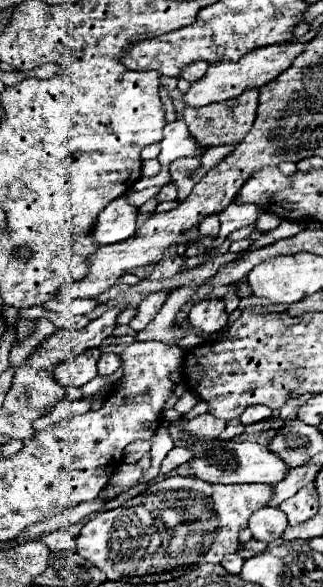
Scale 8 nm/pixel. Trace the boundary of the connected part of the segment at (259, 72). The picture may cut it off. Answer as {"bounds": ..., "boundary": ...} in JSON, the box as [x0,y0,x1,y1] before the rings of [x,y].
{"bounds":[185,41,305,107],"boundary":[[[295,41],[291,45],[269,45],[265,49],[257,49],[257,53],[247,53],[237,63],[227,61],[227,63],[221,63],[221,65],[211,65],[207,75],[201,81],[193,83],[191,89],[185,93],[185,103],[191,105],[191,107],[203,107],[203,105],[209,105],[209,103],[235,99],[247,89],[259,89],[265,83],[273,81],[277,75],[281,75],[285,69],[289,69],[293,59],[297,55],[301,55],[303,51],[305,51],[305,43]]]}

